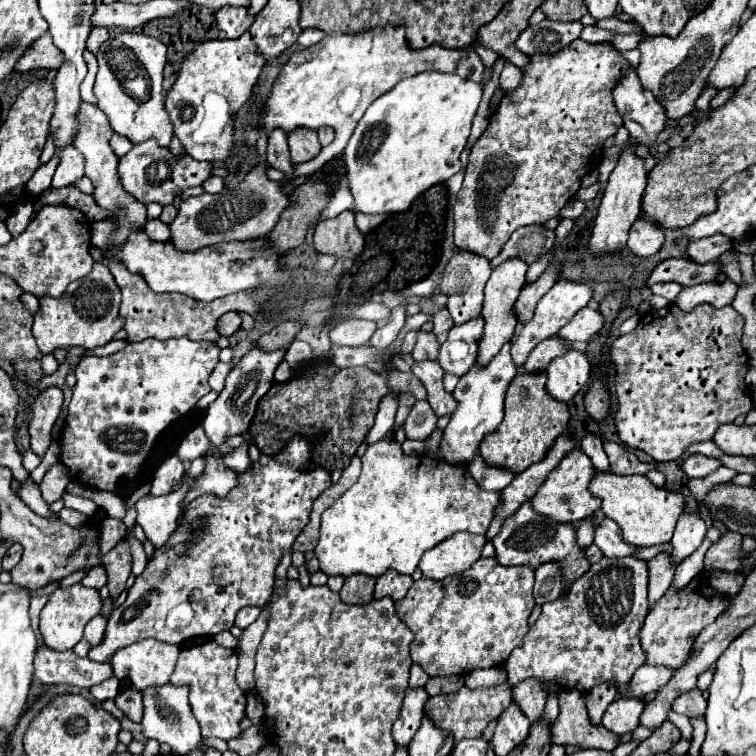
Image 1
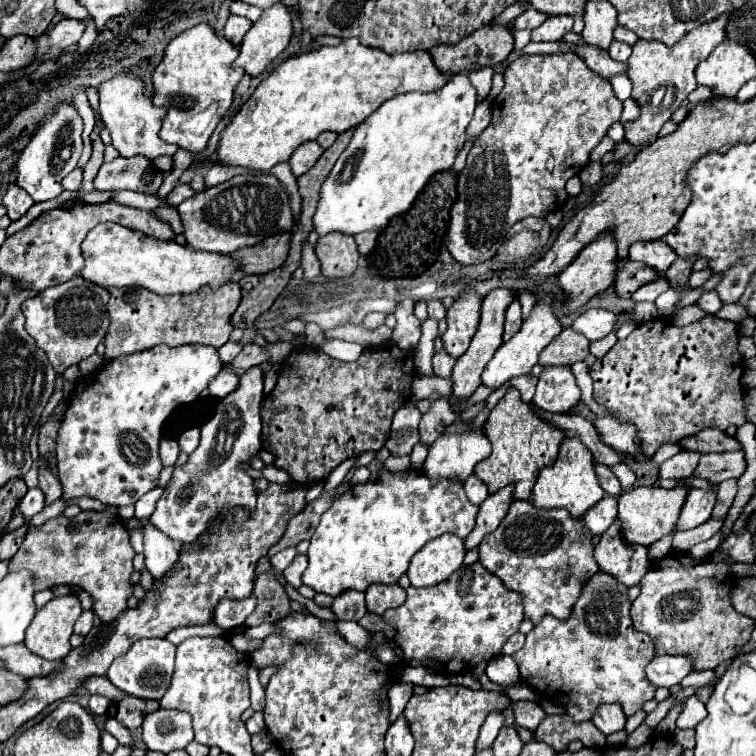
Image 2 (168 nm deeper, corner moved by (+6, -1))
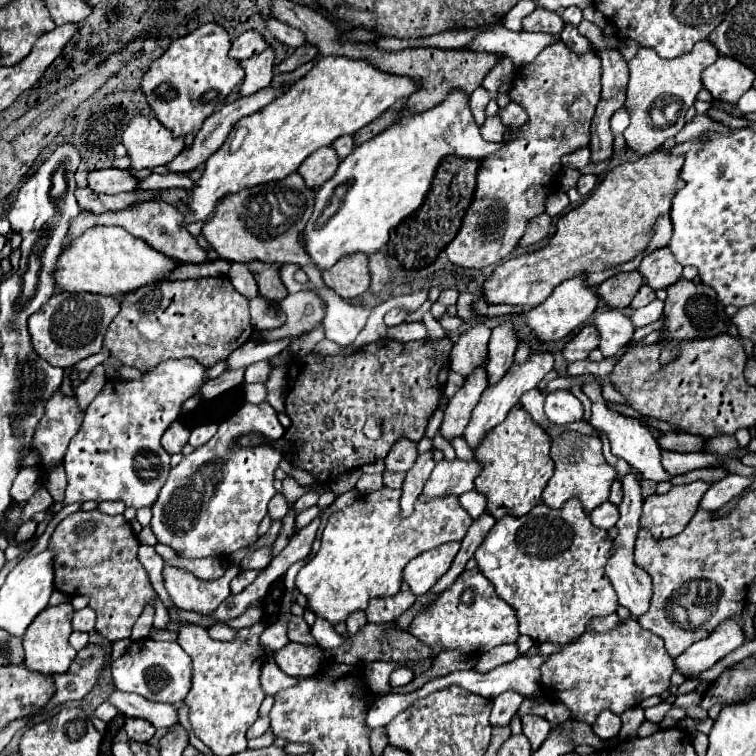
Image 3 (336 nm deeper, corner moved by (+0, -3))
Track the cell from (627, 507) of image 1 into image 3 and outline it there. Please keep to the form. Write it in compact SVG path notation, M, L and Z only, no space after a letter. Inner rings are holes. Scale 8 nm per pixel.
M695 481L689 485L673 487L665 495L651 495L643 501L643 513L639 527L651 531L655 539L667 539L685 529L685 525L695 515L703 493L709 489L709 483Z

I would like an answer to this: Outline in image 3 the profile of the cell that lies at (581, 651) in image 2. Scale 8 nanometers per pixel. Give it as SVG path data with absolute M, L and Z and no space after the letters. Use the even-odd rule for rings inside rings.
M611 613L607 617L593 617L581 637L559 645L559 651L547 657L541 665L541 685L543 689L553 689L575 719L591 725L603 709L623 715L643 699L665 693L673 671L673 659L667 655L661 637L643 631L631 617L621 621L617 613Z

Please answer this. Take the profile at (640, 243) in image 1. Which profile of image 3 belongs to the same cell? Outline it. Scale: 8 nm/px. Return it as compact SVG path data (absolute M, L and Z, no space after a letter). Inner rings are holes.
M661 247L651 251L647 257L643 257L639 265L639 273L645 277L645 283L653 289L665 289L681 279L683 267L675 261L669 247Z

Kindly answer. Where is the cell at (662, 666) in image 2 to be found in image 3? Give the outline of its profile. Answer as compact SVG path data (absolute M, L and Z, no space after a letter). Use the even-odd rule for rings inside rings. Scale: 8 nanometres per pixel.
M743 613L723 621L711 633L711 637L691 645L683 655L675 659L675 671L679 671L683 677L699 675L713 667L721 657L731 653L743 643Z

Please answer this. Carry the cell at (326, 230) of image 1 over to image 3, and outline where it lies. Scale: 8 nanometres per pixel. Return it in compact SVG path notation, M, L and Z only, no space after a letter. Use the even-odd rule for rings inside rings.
M353 253L353 257L341 257L331 269L323 269L323 281L337 295L351 299L369 289L371 277L367 269L367 255Z

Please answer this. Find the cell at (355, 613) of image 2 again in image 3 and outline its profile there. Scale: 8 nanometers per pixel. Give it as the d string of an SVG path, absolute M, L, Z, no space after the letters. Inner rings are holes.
M355 611L355 613L351 613L351 617L347 617L347 633L349 633L349 635L355 635L365 623L367 623L365 611Z

